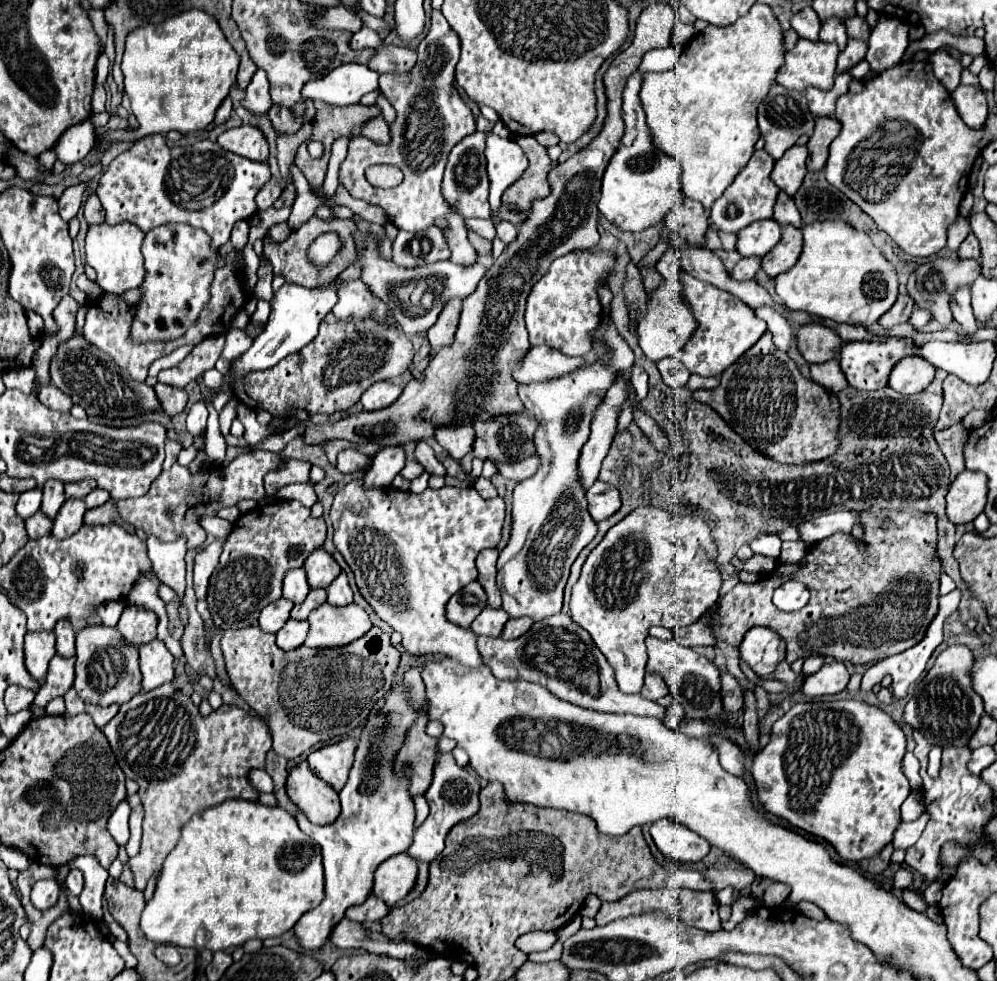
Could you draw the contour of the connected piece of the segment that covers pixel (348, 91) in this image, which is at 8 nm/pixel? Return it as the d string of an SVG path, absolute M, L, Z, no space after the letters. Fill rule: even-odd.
M344 63L326 77L306 83L302 97L320 99L330 105L352 105L358 103L362 95L378 89L378 77L380 73L366 65Z

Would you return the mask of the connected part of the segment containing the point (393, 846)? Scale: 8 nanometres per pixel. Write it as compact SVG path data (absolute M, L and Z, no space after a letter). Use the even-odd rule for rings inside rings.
M402 685L390 689L386 693L382 713L392 715L392 719L366 721L360 733L360 743L354 755L350 779L346 787L340 791L340 803L342 803L340 817L334 823L320 827L320 825L312 825L304 813L296 815L302 831L322 847L324 881L326 881L322 903L316 909L310 909L306 915L302 915L302 919L294 927L300 943L306 949L318 949L330 937L332 927L344 917L344 911L352 905L360 905L366 901L366 895L370 895L370 887L372 887L372 873L384 859L404 853L406 847L410 847L416 829L414 801L408 793L410 787L408 779L412 775L412 769L410 763L402 763L400 773L396 773L396 755L404 745L408 727L412 727L414 719L418 719L418 713L428 711L428 707L430 707L428 701L424 701L420 709L410 707L410 695ZM374 747L380 757L380 769L376 773L378 785L368 785L366 767L370 765L370 753Z

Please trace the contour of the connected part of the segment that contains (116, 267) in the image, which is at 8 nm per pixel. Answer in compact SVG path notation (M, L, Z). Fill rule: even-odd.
M108 223L92 225L86 235L86 263L96 271L98 285L108 293L124 293L136 289L144 279L144 257L141 246L145 232L132 223L118 223L110 227Z

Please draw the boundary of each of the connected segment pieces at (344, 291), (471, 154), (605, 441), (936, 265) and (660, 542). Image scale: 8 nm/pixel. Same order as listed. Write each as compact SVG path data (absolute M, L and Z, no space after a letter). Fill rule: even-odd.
M362 279L342 281L338 285L338 303L332 309L332 313L336 319L372 317L390 329L402 331L402 329L398 329L390 307L386 303L382 303L382 299L374 297L374 293L370 293L370 287L366 287L366 283L362 283Z
M474 131L466 139L454 145L450 151L446 171L444 171L444 183L442 183L442 195L446 201L456 207L464 217L480 217L480 219L492 219L492 211L488 205L488 175L486 175L486 133Z
M618 379L608 389L604 403L598 407L592 419L590 437L584 443L578 457L578 483L582 483L582 489L590 489L590 485L598 479L602 459L610 449L612 437L616 433L616 419L624 403L626 403L626 387L624 381Z
M936 259L920 265L908 279L908 293L916 301L920 309L928 309L932 313L932 319L936 319L940 325L948 327L952 323L952 311L950 311L950 295L958 287L970 287L974 279L980 275L980 263L976 259Z
M654 507L634 509L620 523L610 527L598 547L588 555L582 575L572 587L570 613L572 619L592 635L596 647L614 667L614 679L622 693L640 693L644 685L647 663L644 639L648 637L650 627L662 625L676 629L692 625L714 607L722 583L714 559L716 545L710 537L710 527L700 517L670 515L668 511Z

